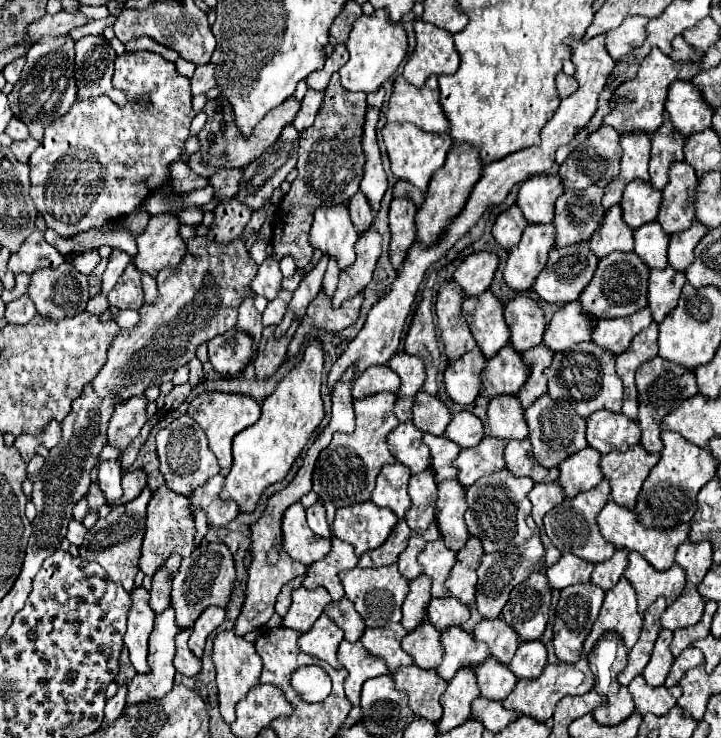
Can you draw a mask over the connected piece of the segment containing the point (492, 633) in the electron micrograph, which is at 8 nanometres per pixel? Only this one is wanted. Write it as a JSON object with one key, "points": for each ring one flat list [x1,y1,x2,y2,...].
{"points":[[499,617,495,621,479,621,475,631,473,631,473,637,477,641,483,641,487,643,491,655,495,659,499,659,499,663,509,663,515,655,515,649,519,645,519,637,517,633]]}

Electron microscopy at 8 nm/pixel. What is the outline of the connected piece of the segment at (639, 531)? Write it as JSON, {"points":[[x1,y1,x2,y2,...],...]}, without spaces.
{"points":[[607,501,607,505,603,507,603,511,597,517,599,523,599,531,603,537,607,537,609,543,613,543,617,549,627,549,627,551,637,551,641,553,657,571,667,571,669,567,673,567,673,557,675,551,681,543,687,541,689,537,689,525,683,523,677,529,647,529,643,525,639,525,639,521,635,519,635,513,629,511,627,507,619,507,615,501]]}

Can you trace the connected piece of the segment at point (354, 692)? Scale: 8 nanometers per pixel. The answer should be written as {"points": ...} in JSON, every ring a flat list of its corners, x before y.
{"points":[[343,641,339,645,337,659,349,673,349,677,345,679,345,695,353,707,359,705,359,693,361,693,361,685,365,683,365,679,389,673,383,661,367,653,367,649,359,641,357,643]]}

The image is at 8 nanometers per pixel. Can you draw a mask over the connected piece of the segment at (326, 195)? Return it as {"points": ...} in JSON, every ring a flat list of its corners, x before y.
{"points":[[337,73,331,75,315,123,301,133,301,149,297,161,299,175,291,183,289,193,283,197,277,209,277,223,271,243,275,259,291,255,295,259,297,269,305,269,305,265,309,263,309,229,313,223,313,211,321,205,349,203,349,199,359,191,365,163,361,149,365,109,367,109,365,95,343,91,339,75]]}

